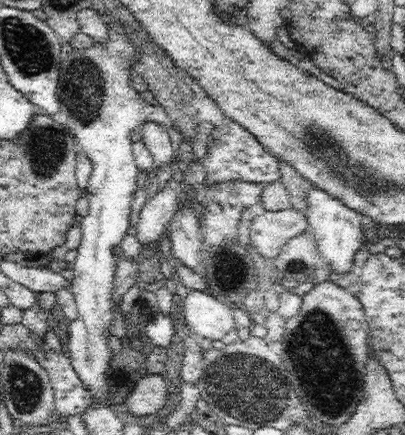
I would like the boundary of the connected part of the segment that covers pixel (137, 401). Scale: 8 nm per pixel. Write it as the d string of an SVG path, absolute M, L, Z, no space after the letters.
M158 374L140 378L132 392L126 396L123 408L134 417L157 413L168 399L167 381Z

